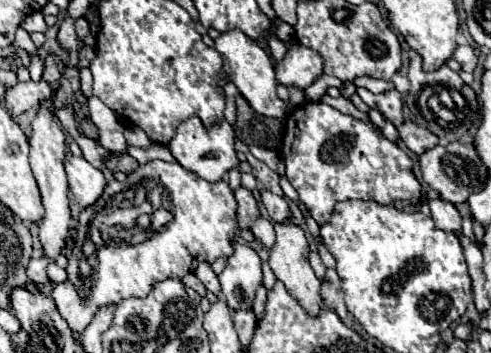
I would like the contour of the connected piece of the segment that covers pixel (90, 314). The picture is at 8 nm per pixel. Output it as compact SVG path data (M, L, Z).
M148 160L146 164L140 164L134 172L128 174L124 182L112 180L107 183L104 193L115 195L127 190L129 187L141 183L143 179L150 178L160 182L174 202L174 220L164 226L162 232L154 232L148 240L142 244L130 244L130 246L100 246L96 250L98 264L94 268L94 274L84 278L80 274L80 250L84 244L84 236L88 236L88 222L92 218L92 210L86 208L80 212L78 218L78 236L72 250L72 256L68 258L68 280L54 286L50 296L54 298L58 312L62 318L68 320L70 328L76 336L82 336L84 328L94 318L96 310L102 304L118 304L118 300L124 298L142 298L148 296L152 286L156 282L168 280L168 278L182 278L188 272L194 272L202 262L212 264L216 258L228 258L232 254L232 238L236 234L236 200L232 196L230 186L224 180L218 182L206 182L188 170L184 170L178 162L164 162L164 160Z

